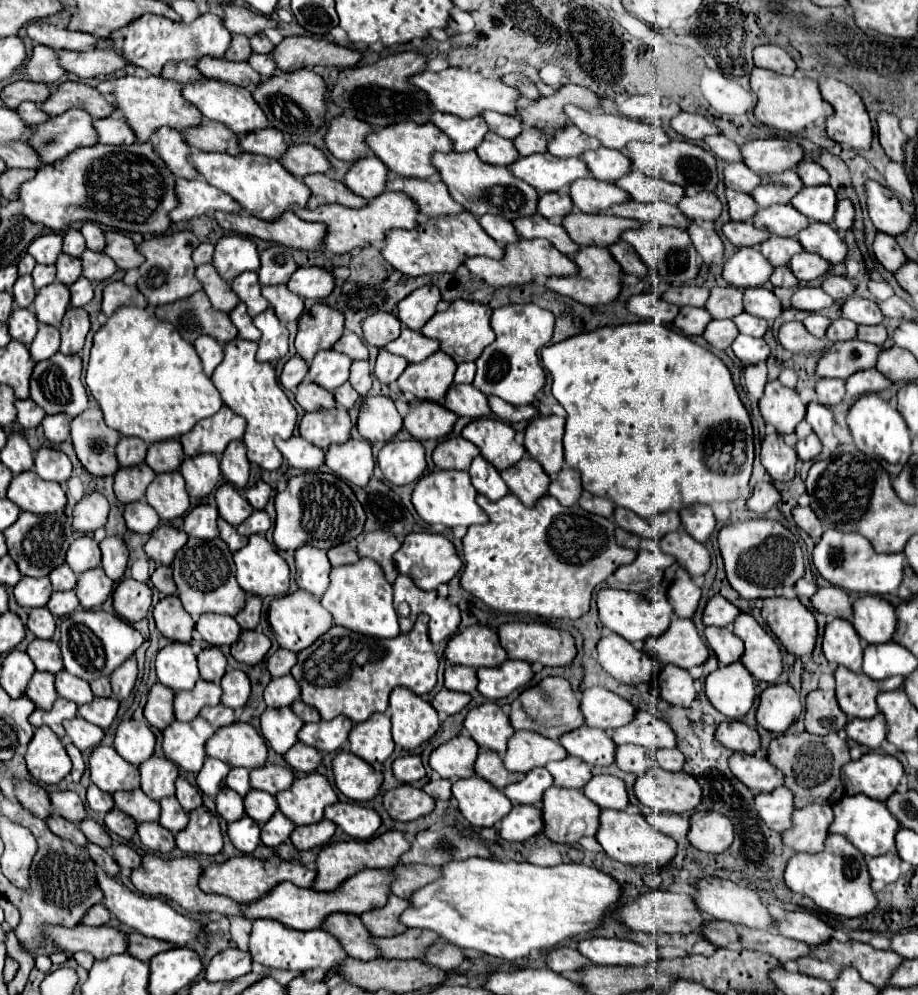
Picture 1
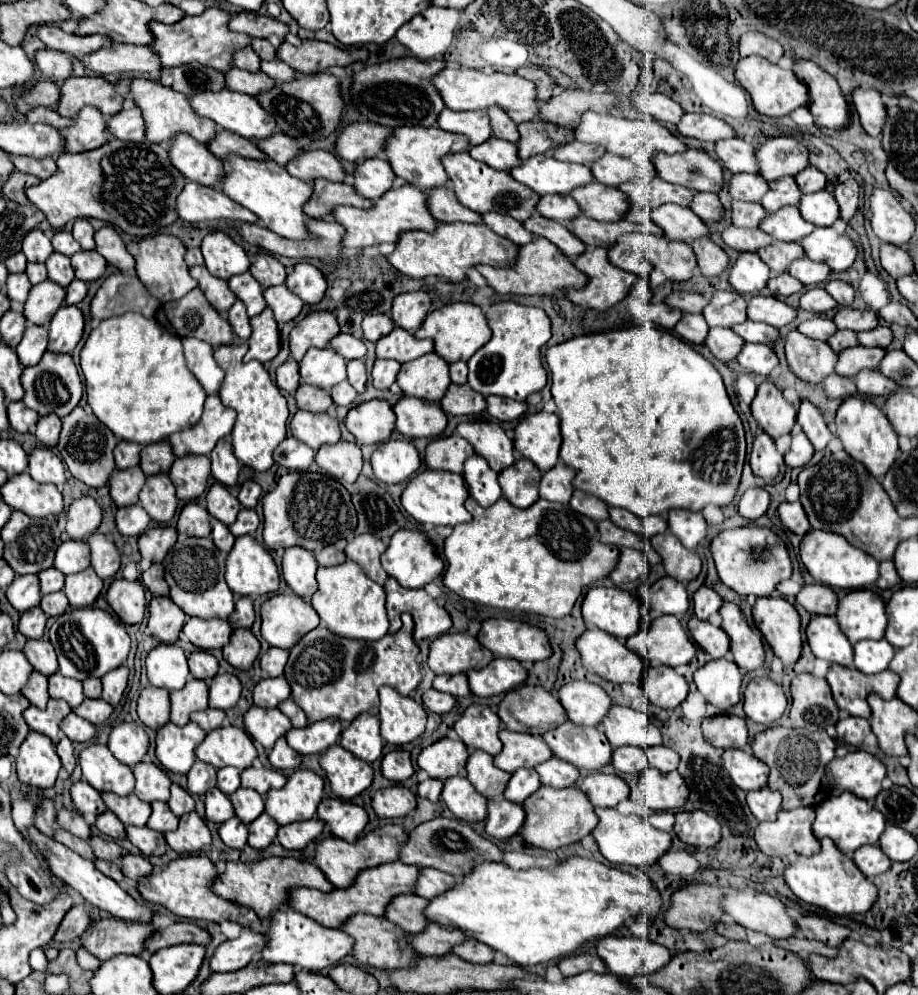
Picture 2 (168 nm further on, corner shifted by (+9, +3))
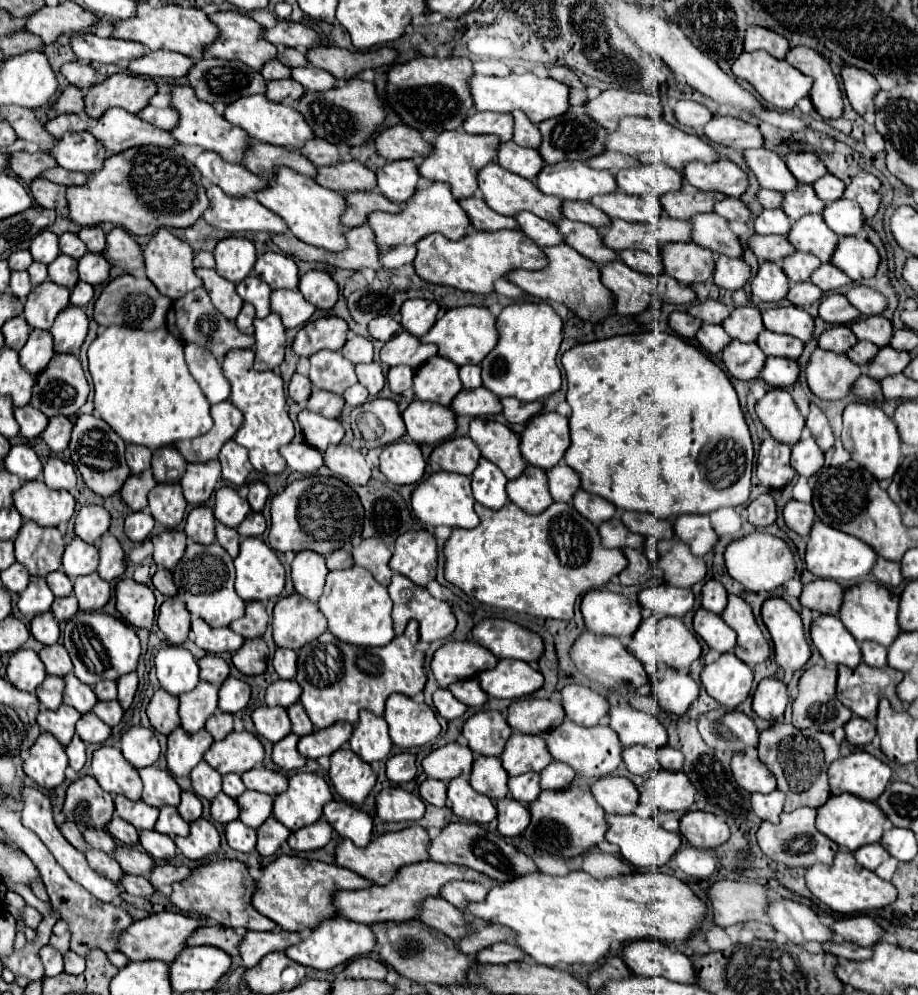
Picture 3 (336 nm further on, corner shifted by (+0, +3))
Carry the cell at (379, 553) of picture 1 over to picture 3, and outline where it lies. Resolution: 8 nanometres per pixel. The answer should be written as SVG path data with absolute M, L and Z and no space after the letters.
M372 537L372 539L362 539L362 543L358 547L352 549L354 561L356 565L364 567L366 571L372 573L372 577L380 583L380 585L388 585L392 571L388 567L390 563L390 549L384 545L382 539Z

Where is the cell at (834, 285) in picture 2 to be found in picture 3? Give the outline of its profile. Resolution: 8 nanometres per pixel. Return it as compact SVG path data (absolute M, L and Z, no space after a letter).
M854 285L852 289L848 289L846 297L866 317L880 315L888 307L888 301L882 293L870 289L870 287L864 287L864 285Z

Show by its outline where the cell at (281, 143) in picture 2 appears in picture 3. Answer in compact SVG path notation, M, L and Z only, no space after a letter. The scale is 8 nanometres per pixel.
M310 139L302 149L300 153L304 157L308 157L316 167L324 167L324 165L334 165L334 163L340 163L342 157L338 153L338 147L328 143L328 141L322 141L322 139Z

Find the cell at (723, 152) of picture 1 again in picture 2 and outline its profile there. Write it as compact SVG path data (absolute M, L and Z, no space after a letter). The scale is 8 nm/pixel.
M733 137L733 139L717 141L715 151L731 173L759 173L755 161L755 149L743 139Z

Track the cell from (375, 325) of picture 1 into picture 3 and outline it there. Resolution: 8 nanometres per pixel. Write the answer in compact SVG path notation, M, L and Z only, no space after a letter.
M376 317L370 321L370 335L378 341L388 341L402 331L402 325L394 317Z

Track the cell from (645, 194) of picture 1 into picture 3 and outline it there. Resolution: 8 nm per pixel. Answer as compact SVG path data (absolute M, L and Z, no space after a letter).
M688 183L682 185L682 189L674 191L674 193L666 193L662 195L662 205L664 211L674 217L674 219L692 219L698 213L710 213L714 209L714 203L720 201L724 195L718 193L706 193L706 191L698 191L696 187L690 187Z

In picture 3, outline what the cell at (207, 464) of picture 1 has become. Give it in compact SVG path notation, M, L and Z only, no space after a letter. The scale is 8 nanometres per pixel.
M218 461L190 463L180 481L186 501L190 505L202 505L204 501L208 501L218 479L220 479L220 463Z

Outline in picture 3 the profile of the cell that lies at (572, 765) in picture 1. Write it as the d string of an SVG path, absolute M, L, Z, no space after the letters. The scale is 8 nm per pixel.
M552 761L540 773L540 789L542 791L560 791L560 789L566 789L572 783L574 777L576 777L576 773L568 765Z

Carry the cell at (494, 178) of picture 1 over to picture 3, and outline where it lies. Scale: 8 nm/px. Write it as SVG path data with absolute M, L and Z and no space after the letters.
M490 163L486 165L480 173L478 173L478 183L480 183L480 191L482 191L482 197L484 201L498 213L502 215L518 215L522 211L532 211L536 213L538 217L542 219L548 219L550 223L558 223L564 215L560 211L562 207L562 199L558 197L552 197L552 195L544 195L542 191L538 191L538 187L528 181L528 179L522 179L520 175L514 175L510 171L506 171L504 167L500 167L498 163Z

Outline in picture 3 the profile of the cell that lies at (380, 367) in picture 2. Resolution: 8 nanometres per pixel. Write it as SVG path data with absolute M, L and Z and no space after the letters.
M398 365L392 367L388 371L388 385L392 389L392 393L404 393L412 387L412 377L414 377L414 369L406 367L406 365Z

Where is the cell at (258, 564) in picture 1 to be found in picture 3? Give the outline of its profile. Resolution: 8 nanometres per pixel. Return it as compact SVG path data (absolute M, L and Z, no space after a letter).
M242 539L240 555L234 559L236 567L236 593L244 601L268 601L270 597L278 597L284 589L286 571L278 561L276 553L262 539Z

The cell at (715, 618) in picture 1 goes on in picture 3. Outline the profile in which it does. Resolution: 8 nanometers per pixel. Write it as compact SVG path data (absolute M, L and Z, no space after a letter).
M716 579L706 581L706 585L702 587L702 607L712 613L722 613L726 609L726 597L726 589Z

